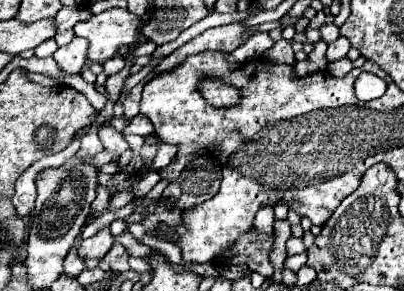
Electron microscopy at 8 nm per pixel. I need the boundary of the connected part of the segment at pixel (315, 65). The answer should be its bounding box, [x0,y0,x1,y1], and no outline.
[294,38,328,77]

